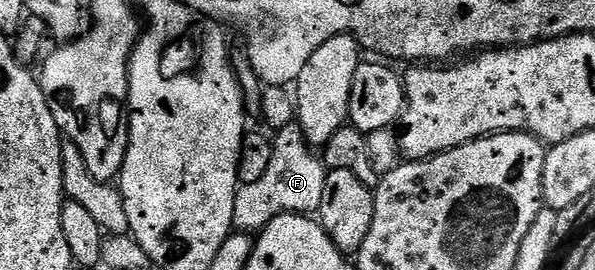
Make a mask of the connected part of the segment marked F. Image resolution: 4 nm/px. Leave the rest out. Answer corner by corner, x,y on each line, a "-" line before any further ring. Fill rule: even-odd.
293,123
279,130
272,141
273,154
270,157
269,167
265,174
256,182
245,184
238,193
238,212
234,222
235,228
240,231
262,231
274,219
284,213
302,213
316,215
324,208
324,195
328,191
328,174
323,160
318,156
317,150
309,145
299,124

